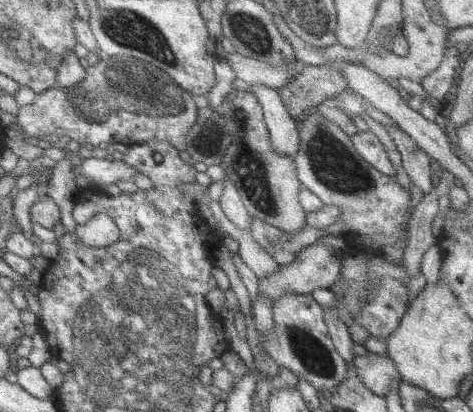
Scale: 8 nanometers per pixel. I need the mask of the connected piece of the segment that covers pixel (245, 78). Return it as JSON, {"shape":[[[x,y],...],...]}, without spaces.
{"shape":[[[238,52],[227,53],[225,58],[225,63],[229,66],[230,71],[232,73],[234,72],[236,83],[243,87],[249,87],[252,84],[263,85],[272,89],[284,87],[303,66],[302,62],[296,62],[291,70],[284,66],[277,68],[276,66],[265,64],[263,61],[258,61],[251,57],[244,57]]]}

